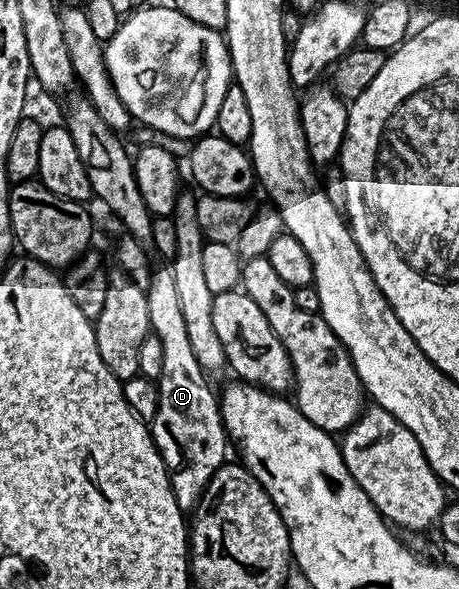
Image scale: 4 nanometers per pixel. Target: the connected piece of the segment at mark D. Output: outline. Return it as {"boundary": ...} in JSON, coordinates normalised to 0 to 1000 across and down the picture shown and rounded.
{"boundary":[[[353,448],[362,452],[338,450],[327,462],[327,479],[314,487],[318,494],[318,508],[322,509],[322,543],[327,545],[327,557],[333,572],[349,577],[349,591],[353,593],[353,623],[349,625],[349,638],[340,645],[344,657],[344,691],[340,693],[338,706],[333,715],[325,718],[327,737],[336,744],[340,761],[349,767],[349,774],[357,781],[357,795],[366,801],[366,815],[375,822],[375,835],[383,842],[383,856],[392,856],[392,862],[399,869],[420,868],[423,861],[429,859],[434,849],[440,846],[444,829],[453,822],[453,815],[462,815],[462,808],[479,793],[495,783],[492,778],[492,757],[497,759],[497,745],[492,742],[492,722],[484,718],[484,691],[479,688],[477,671],[471,662],[458,657],[451,630],[440,626],[436,611],[427,611],[427,598],[418,598],[418,584],[410,577],[410,564],[401,559],[401,535],[392,525],[392,501],[383,489],[383,469],[379,467],[379,453],[370,448]]]}

